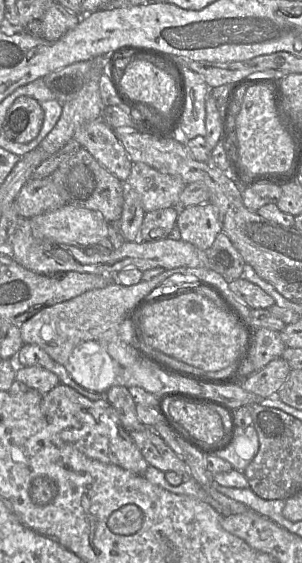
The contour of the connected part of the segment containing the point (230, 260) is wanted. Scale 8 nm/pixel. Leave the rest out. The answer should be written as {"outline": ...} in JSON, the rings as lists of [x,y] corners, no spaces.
{"outline":[[[223,231],[206,253],[207,268],[220,274],[228,283],[241,277],[246,262]]]}

